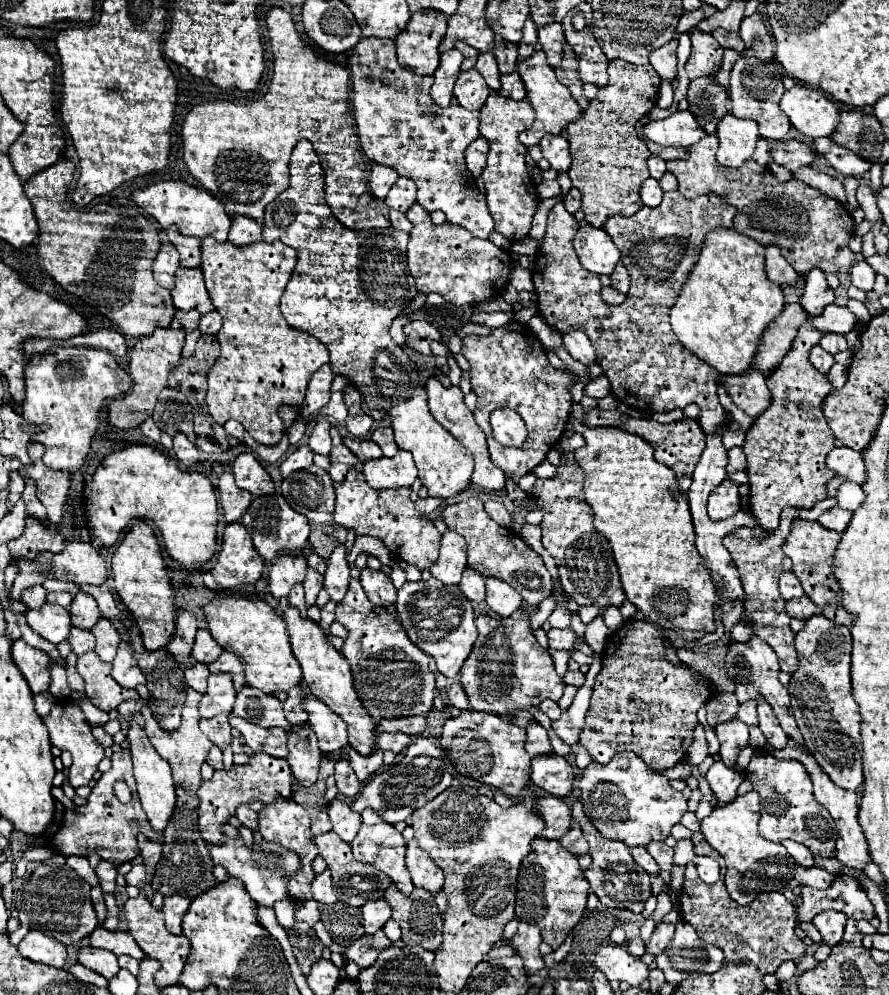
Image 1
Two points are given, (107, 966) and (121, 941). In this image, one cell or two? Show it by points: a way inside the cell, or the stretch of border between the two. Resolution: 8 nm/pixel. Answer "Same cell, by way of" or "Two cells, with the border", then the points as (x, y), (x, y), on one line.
Two cells, with the border (87, 941), (90, 946), (102, 950), (109, 950), (110, 952), (113, 952), (117, 957)

